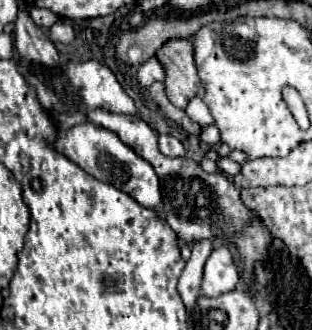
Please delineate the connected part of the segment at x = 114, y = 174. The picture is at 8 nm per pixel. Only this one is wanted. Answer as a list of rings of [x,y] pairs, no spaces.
[[[81,123],[71,129],[61,129],[59,139],[55,141],[55,147],[69,157],[73,163],[77,163],[83,171],[93,175],[95,179],[103,183],[111,183],[113,187],[125,191],[131,195],[139,205],[147,209],[155,209],[161,203],[161,185],[155,169],[141,159],[131,147],[123,145],[119,137],[103,127],[95,127],[91,123]]]

